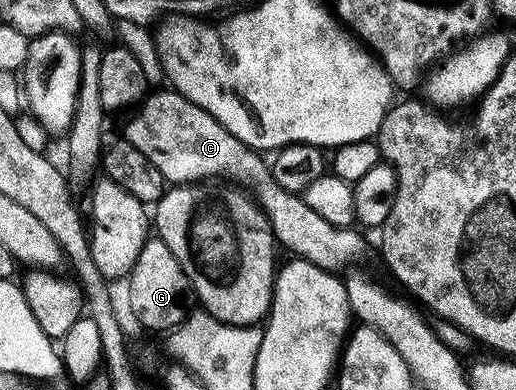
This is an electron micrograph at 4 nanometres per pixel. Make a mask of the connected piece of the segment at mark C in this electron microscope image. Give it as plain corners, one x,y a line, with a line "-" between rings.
174,90
167,91
155,91
147,97
137,112
133,113
136,115
124,130
124,136
152,161
169,185
197,185
219,179
216,178
218,176
226,176
228,178
225,179
252,190
270,222
275,241
292,252
293,257
314,263
321,270
343,273
342,270
365,254
366,242
357,229
338,229
321,219
308,207
303,197
290,194
280,184
276,184
270,166
257,151
232,136
218,120
182,94

